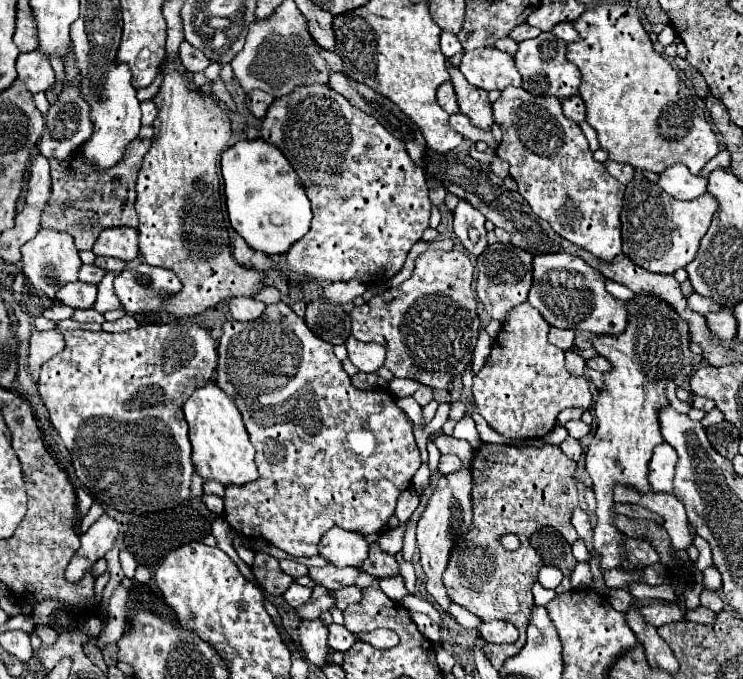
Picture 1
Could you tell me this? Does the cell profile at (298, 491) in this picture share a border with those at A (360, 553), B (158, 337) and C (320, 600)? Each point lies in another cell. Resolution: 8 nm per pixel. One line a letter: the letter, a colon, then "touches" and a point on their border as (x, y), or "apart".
A: touches (331, 529)
B: touches (217, 360)
C: apart

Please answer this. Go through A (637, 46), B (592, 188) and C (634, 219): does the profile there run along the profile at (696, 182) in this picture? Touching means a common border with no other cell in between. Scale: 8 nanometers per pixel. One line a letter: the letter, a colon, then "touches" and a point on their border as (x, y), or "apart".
A: touches (684, 165)
B: apart
C: touches (675, 197)

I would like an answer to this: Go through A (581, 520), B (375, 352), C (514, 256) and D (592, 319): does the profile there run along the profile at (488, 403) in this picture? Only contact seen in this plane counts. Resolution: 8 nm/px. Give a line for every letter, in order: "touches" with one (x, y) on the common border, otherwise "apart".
A: apart
B: apart
C: touches (512, 309)
D: touches (540, 313)

